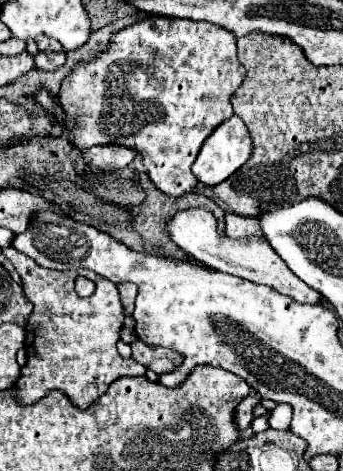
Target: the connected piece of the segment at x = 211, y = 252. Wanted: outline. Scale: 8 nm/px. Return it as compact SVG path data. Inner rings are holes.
M188 208L182 212L176 212L168 222L166 230L170 240L182 248L188 256L194 260L202 262L204 266L212 270L220 270L244 280L250 280L254 284L264 284L274 288L280 294L290 296L296 302L306 302L306 304L318 304L320 294L316 294L310 286L306 286L300 278L294 276L294 272L284 264L284 260L272 250L272 246L262 238L262 236L246 236L246 238L228 238L226 232L220 232L218 220L212 212L206 208Z

